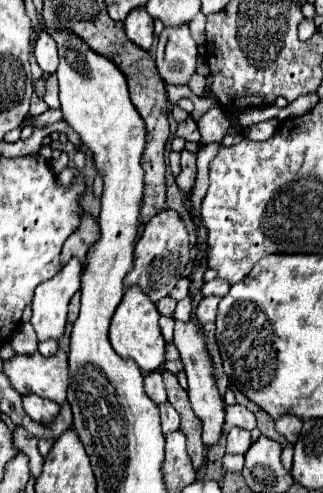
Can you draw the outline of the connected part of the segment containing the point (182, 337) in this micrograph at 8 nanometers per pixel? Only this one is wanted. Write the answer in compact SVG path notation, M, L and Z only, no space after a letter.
M176 321L174 327L174 345L180 351L180 359L184 363L184 371L188 377L188 395L190 395L190 403L192 409L196 413L196 417L202 421L204 431L202 431L202 441L206 447L212 447L218 443L220 435L222 435L222 427L224 427L224 403L222 397L218 393L216 387L216 377L214 377L214 365L212 365L212 357L208 353L206 347L206 335L204 331L192 323L192 321Z

